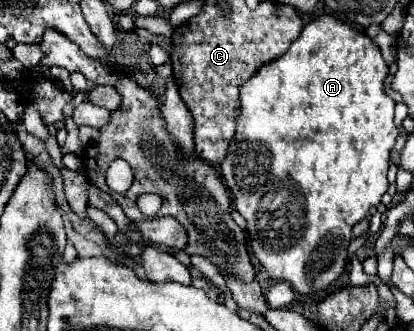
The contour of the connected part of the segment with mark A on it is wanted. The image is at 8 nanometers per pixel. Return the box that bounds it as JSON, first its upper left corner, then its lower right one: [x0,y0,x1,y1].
[220,16,398,296]

